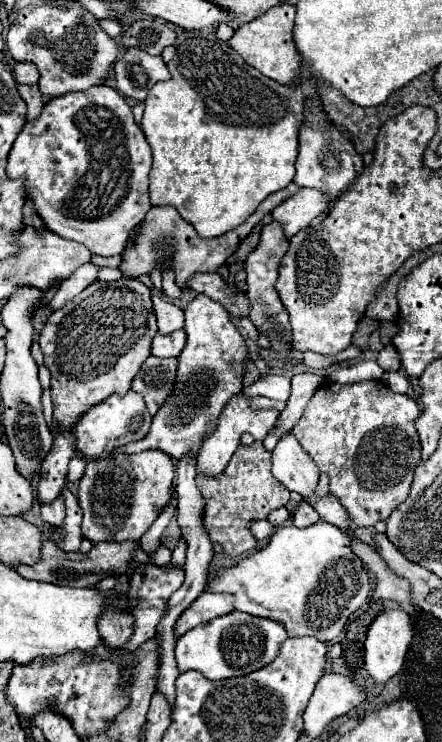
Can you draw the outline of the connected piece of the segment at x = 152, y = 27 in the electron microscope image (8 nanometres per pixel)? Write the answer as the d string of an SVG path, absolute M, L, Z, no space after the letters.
M146 17L132 23L122 35L124 47L138 47L150 55L160 55L164 47L176 43L176 33L164 19Z

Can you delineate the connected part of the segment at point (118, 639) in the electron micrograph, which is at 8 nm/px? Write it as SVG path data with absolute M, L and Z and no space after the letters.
M106 611L100 621L98 621L98 629L100 635L104 639L104 643L108 647L124 647L128 643L128 637L132 637L132 615L130 613L122 613L122 611Z

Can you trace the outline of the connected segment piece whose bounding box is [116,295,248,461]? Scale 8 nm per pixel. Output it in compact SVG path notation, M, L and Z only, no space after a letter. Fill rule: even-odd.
M198 295L186 307L184 331L188 339L184 351L178 355L176 385L168 395L168 401L164 401L164 405L154 415L148 435L140 441L116 449L116 453L158 449L174 461L180 461L180 457L186 457L188 453L198 453L200 441L208 437L212 425L216 425L216 417L220 417L220 413L224 411L224 405L230 401L230 397L242 391L242 377L246 369L240 369L240 361L248 357L248 349L240 331L230 321L226 309L210 297ZM232 361L236 361L236 365L232 365Z

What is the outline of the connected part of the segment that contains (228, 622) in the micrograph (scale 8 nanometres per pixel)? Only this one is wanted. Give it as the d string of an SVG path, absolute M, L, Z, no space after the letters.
M232 611L182 635L176 643L176 665L180 673L194 669L212 681L246 675L274 661L280 643L286 639L288 633L280 623L270 619L266 621L262 617L254 617L242 611Z

